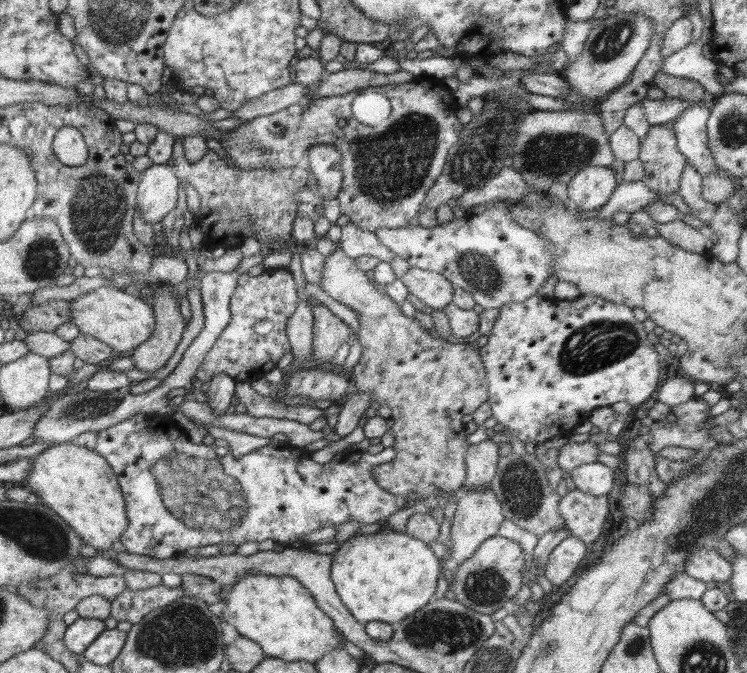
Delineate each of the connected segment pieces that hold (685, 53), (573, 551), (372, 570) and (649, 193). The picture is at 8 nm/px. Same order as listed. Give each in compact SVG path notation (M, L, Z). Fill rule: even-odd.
M702 39L688 43L682 50L665 58L660 72L666 76L676 78L690 78L696 80L708 93L710 98L726 94L724 86L717 81L718 66L712 59L702 55L703 46L710 46L710 42L704 45Z
M568 536L554 552L550 553L546 562L546 578L552 585L560 586L568 581L579 568L582 560L585 561L586 543L579 538Z
M388 530L356 535L332 553L332 583L357 622L394 624L420 611L432 600L442 574L441 563L427 543L406 533Z
M642 181L622 182L614 189L596 218L610 220L616 212L632 214L646 207L647 204L651 205L655 200L659 200L659 194Z

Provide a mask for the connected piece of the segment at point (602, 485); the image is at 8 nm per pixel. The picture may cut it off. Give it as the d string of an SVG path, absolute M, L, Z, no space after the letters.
M599 461L581 464L569 474L578 490L594 496L607 496L614 486L614 471Z

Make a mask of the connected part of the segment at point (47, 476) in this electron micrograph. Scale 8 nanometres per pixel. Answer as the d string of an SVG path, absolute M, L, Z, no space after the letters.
M68 441L57 443L31 458L31 469L20 481L76 531L86 551L108 553L128 526L124 497L117 474L92 449Z

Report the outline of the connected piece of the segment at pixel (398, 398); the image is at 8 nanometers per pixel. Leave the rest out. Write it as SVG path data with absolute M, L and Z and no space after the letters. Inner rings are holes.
M341 248L325 257L320 286L328 296L359 314L358 340L365 350L353 373L348 376L349 379L356 390L369 390L374 401L392 410L389 418L394 420L394 424L390 428L389 437L394 437L392 448L395 455L391 461L373 467L372 474L376 482L384 490L396 496L403 496L406 502L410 494L415 492L419 500L424 499L424 504L430 509L428 512L437 506L444 506L464 488L467 469L465 452L469 444L462 417L473 414L489 397L487 372L479 349L474 349L470 343L455 344L446 339L433 338L416 318L404 315L399 309L400 306L387 293L376 289L376 285L366 277L366 273L356 266L355 259L346 256Z

